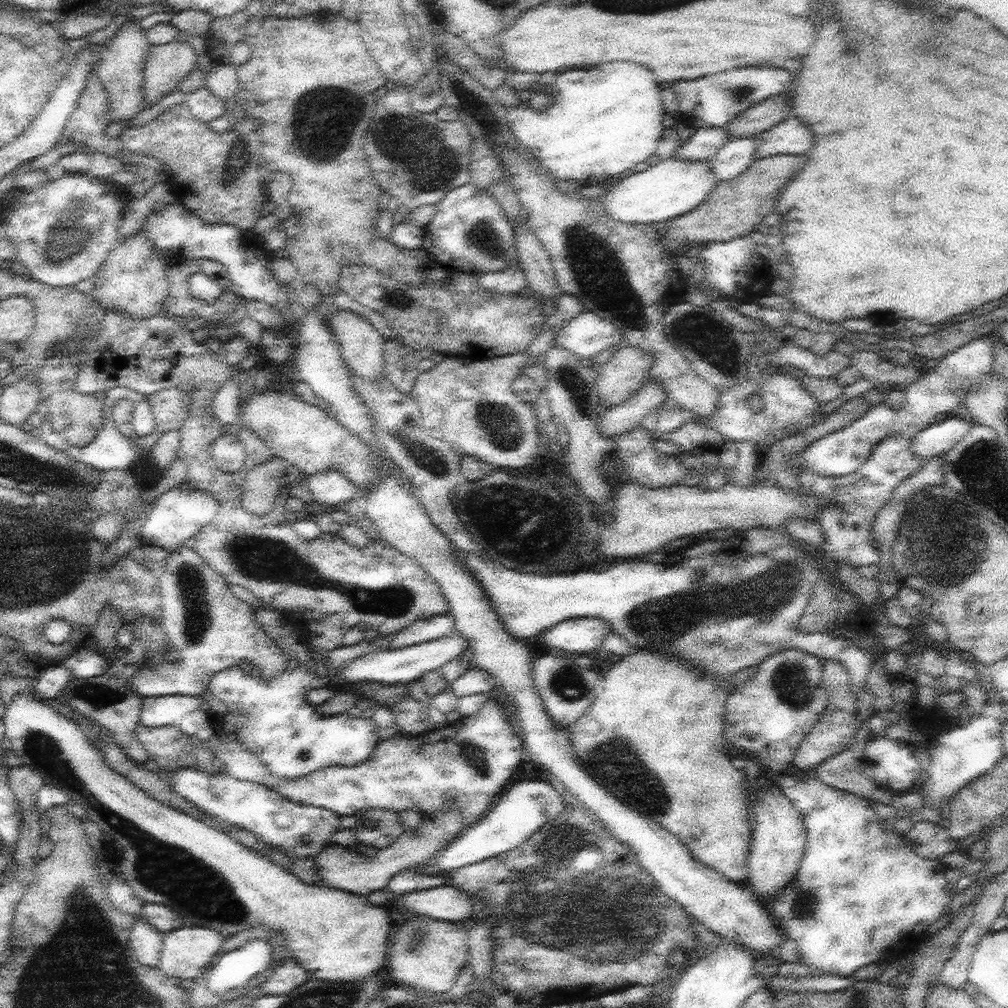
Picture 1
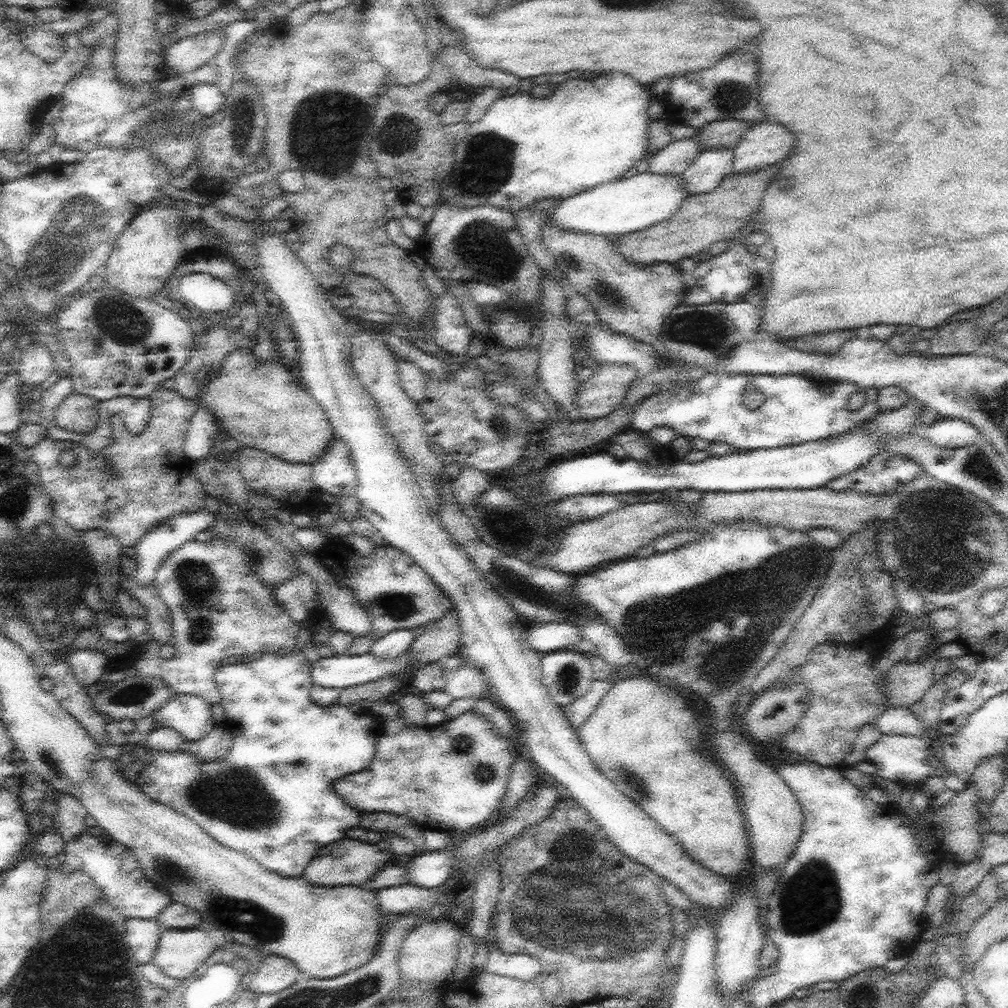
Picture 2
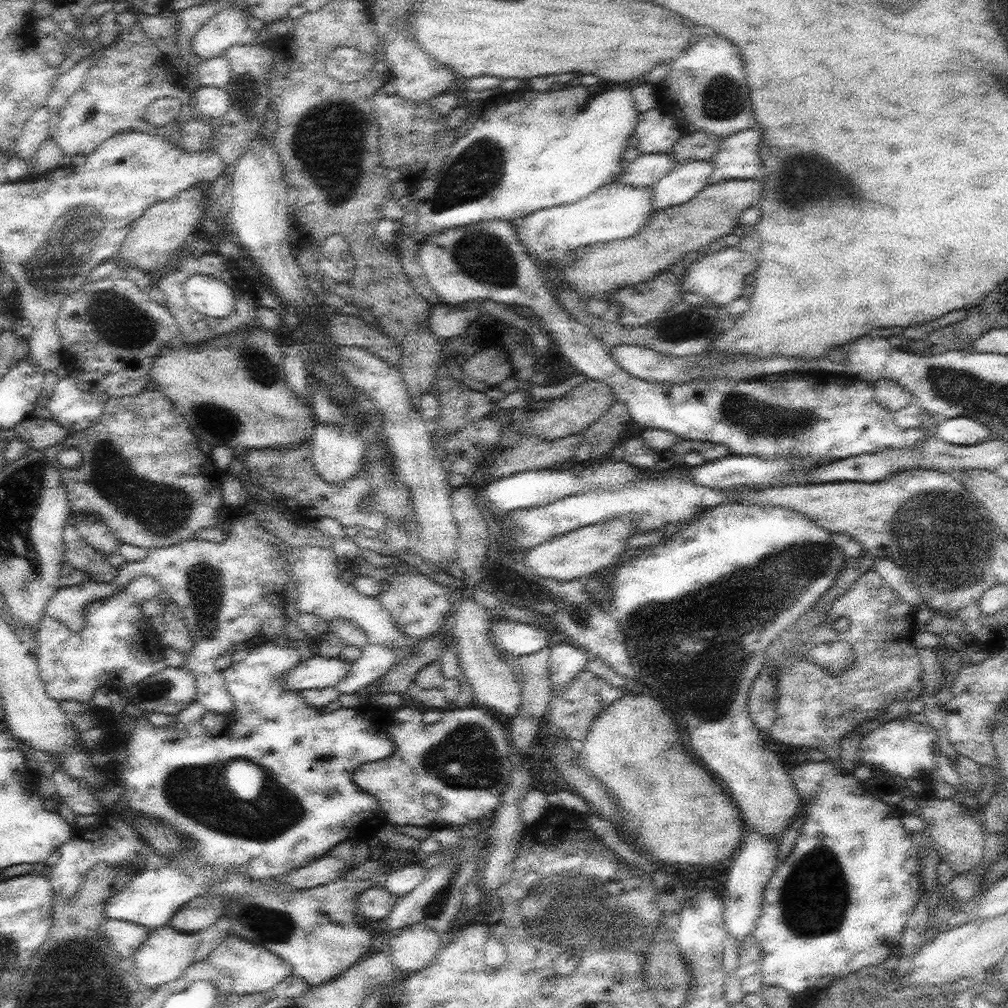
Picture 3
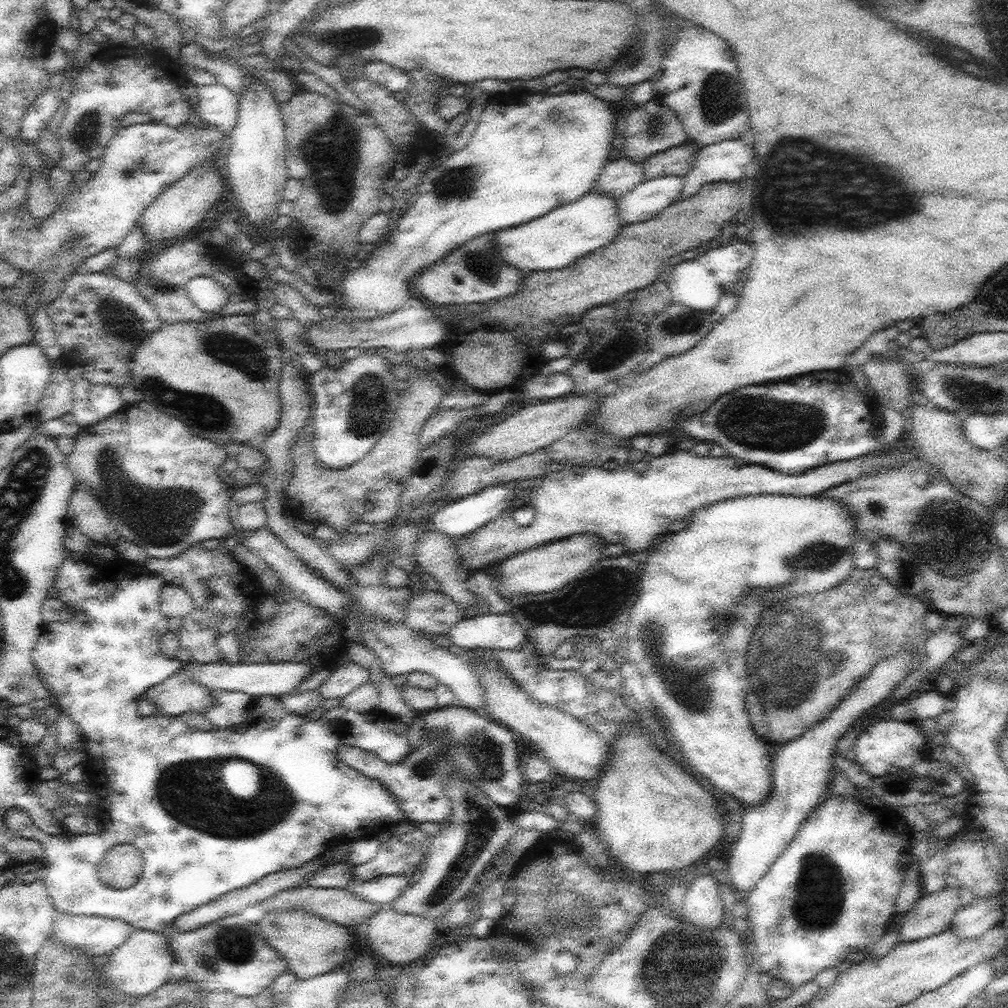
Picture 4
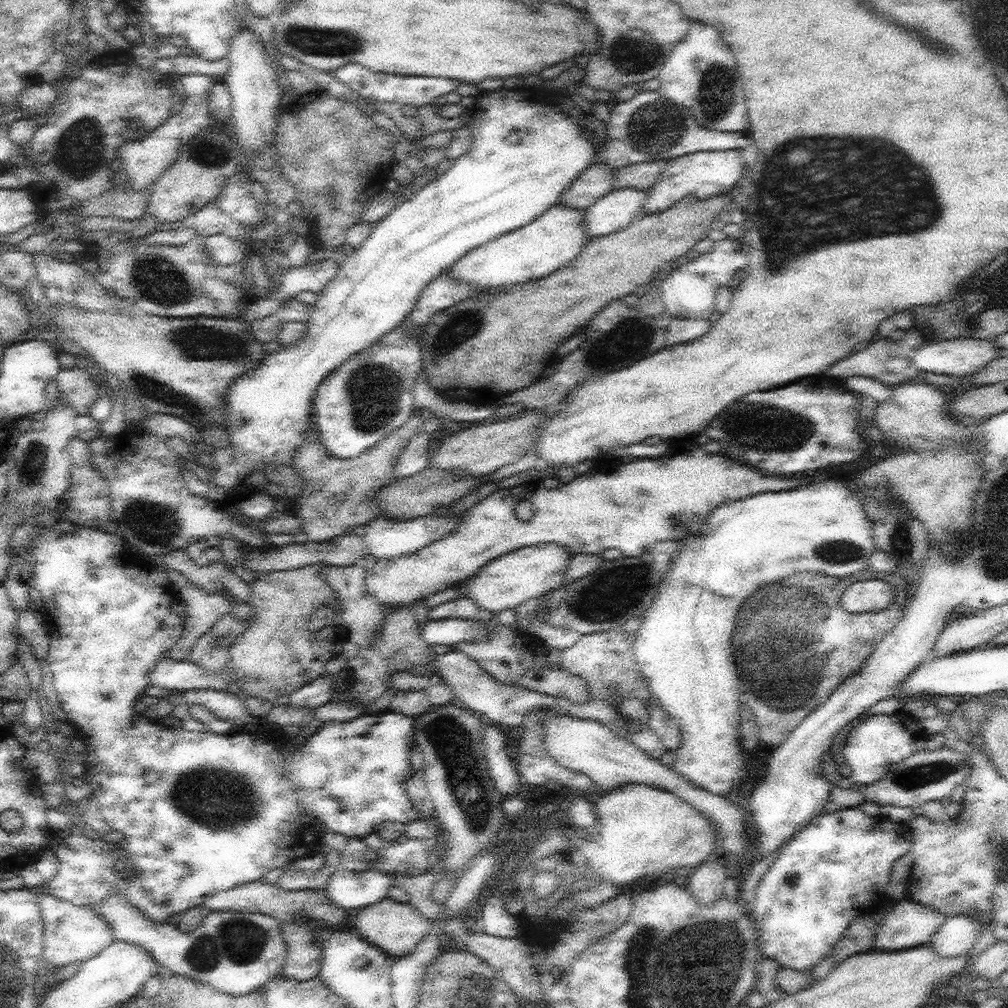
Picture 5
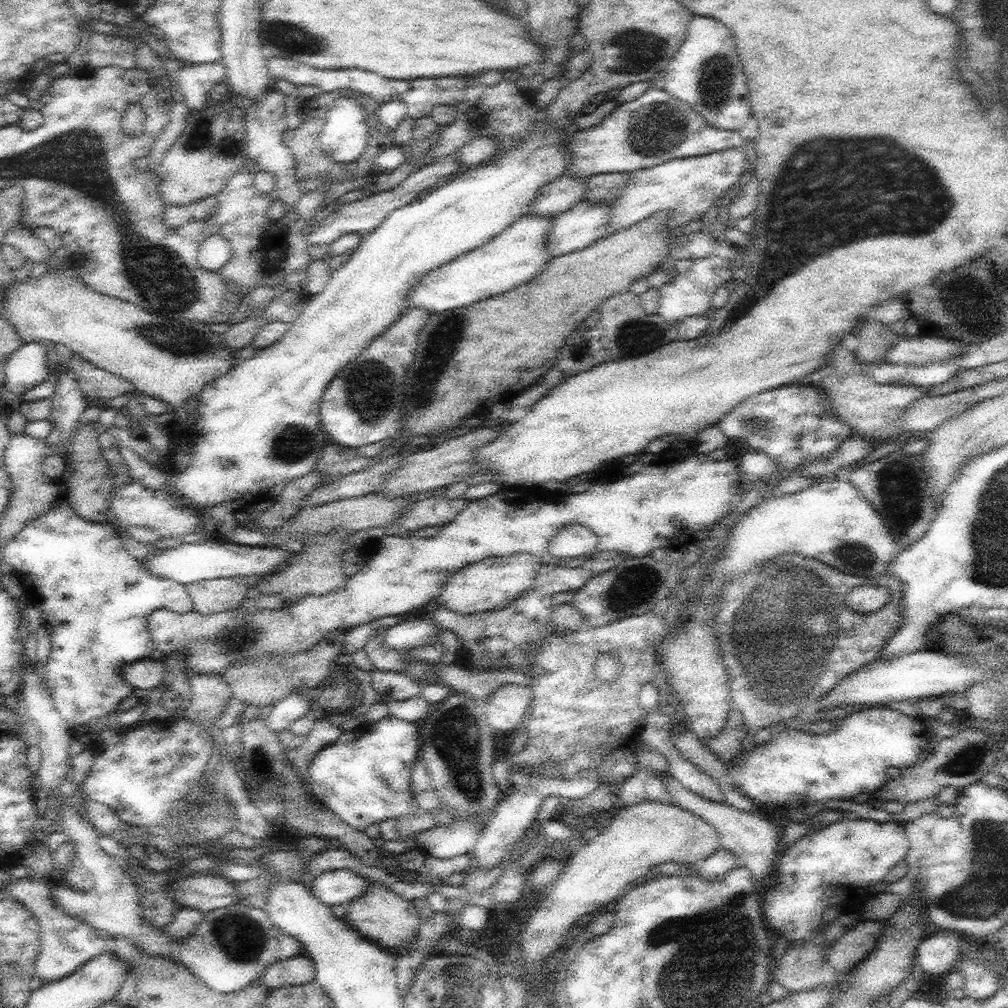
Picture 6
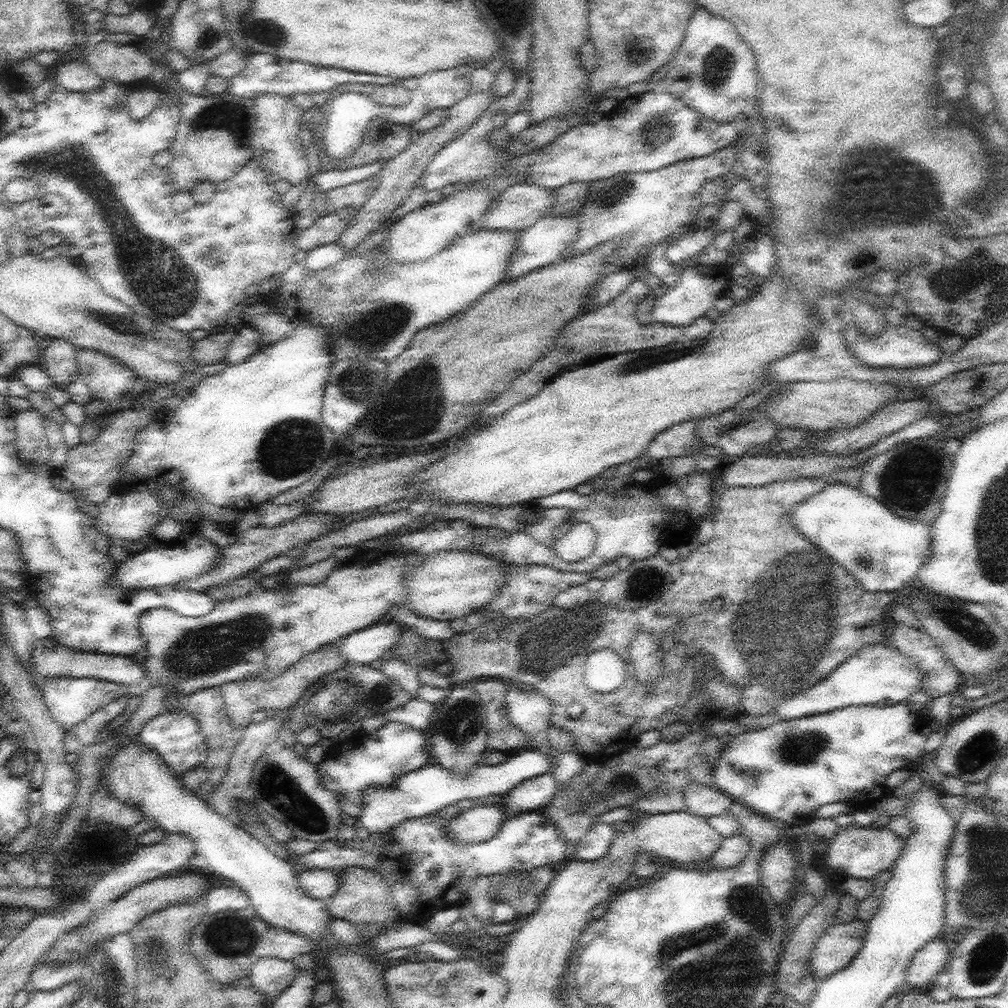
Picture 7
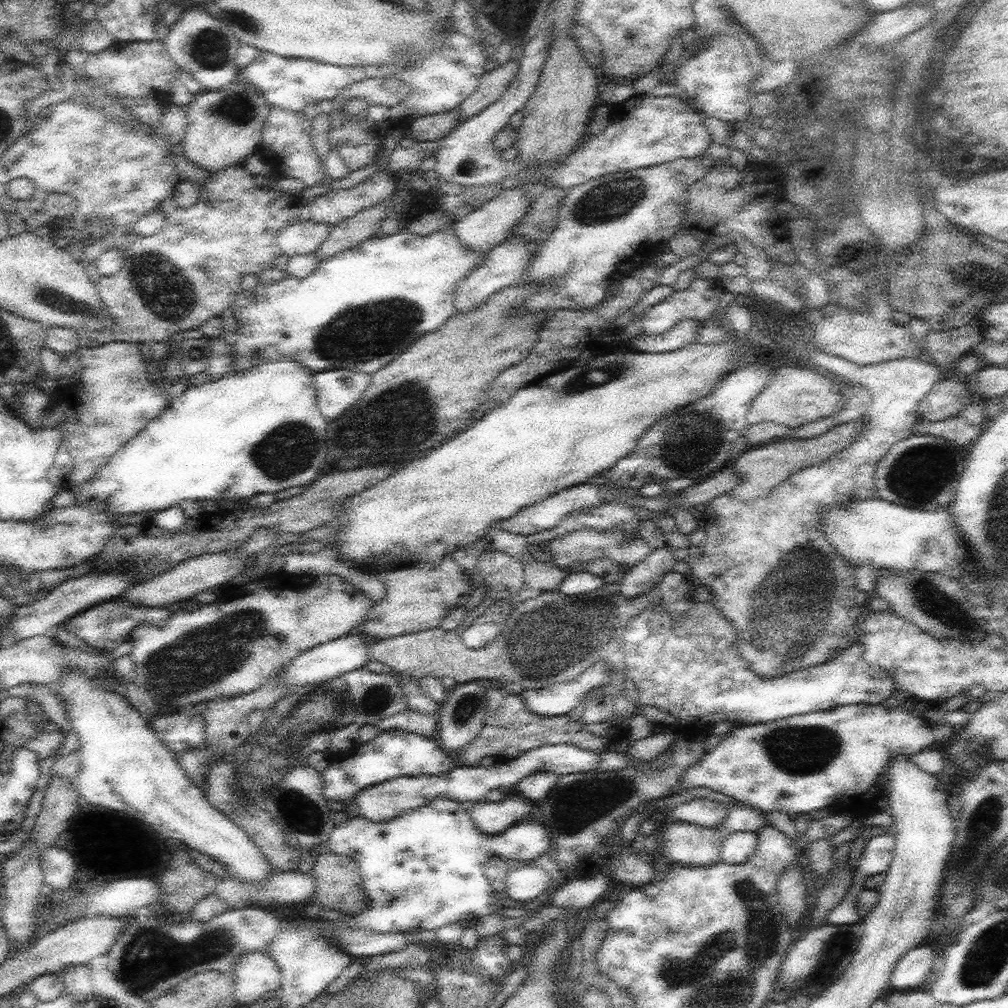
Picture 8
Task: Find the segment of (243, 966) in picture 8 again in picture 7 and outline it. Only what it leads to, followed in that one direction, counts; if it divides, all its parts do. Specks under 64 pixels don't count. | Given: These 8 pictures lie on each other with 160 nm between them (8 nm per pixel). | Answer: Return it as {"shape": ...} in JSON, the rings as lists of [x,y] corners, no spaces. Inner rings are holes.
{"shape":[[[266,957],[252,967],[249,977],[253,987],[265,995],[267,1007],[284,993],[298,975],[299,966],[294,961]]]}

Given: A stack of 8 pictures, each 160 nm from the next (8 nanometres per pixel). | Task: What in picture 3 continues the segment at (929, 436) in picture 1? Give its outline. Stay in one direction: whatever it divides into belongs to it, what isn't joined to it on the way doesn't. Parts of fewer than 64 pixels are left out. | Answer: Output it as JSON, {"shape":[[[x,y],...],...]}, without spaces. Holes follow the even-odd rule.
{"shape":[[[956,417],[945,420],[938,426],[930,426],[938,440],[950,444],[970,446],[992,438],[991,430],[983,422],[970,417]]]}

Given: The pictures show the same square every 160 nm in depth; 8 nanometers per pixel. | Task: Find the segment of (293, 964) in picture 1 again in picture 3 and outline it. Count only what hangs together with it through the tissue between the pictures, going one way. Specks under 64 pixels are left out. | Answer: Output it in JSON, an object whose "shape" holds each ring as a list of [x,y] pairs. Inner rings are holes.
{"shape":[[[226,935],[220,945],[214,951],[210,951],[208,958],[210,958],[210,964],[222,970],[228,970],[230,974],[232,972],[236,974],[236,984],[238,982],[242,984],[242,990],[236,990],[239,996],[272,991],[277,984],[293,973],[293,968],[287,960],[263,946],[247,942],[239,935]]]}

